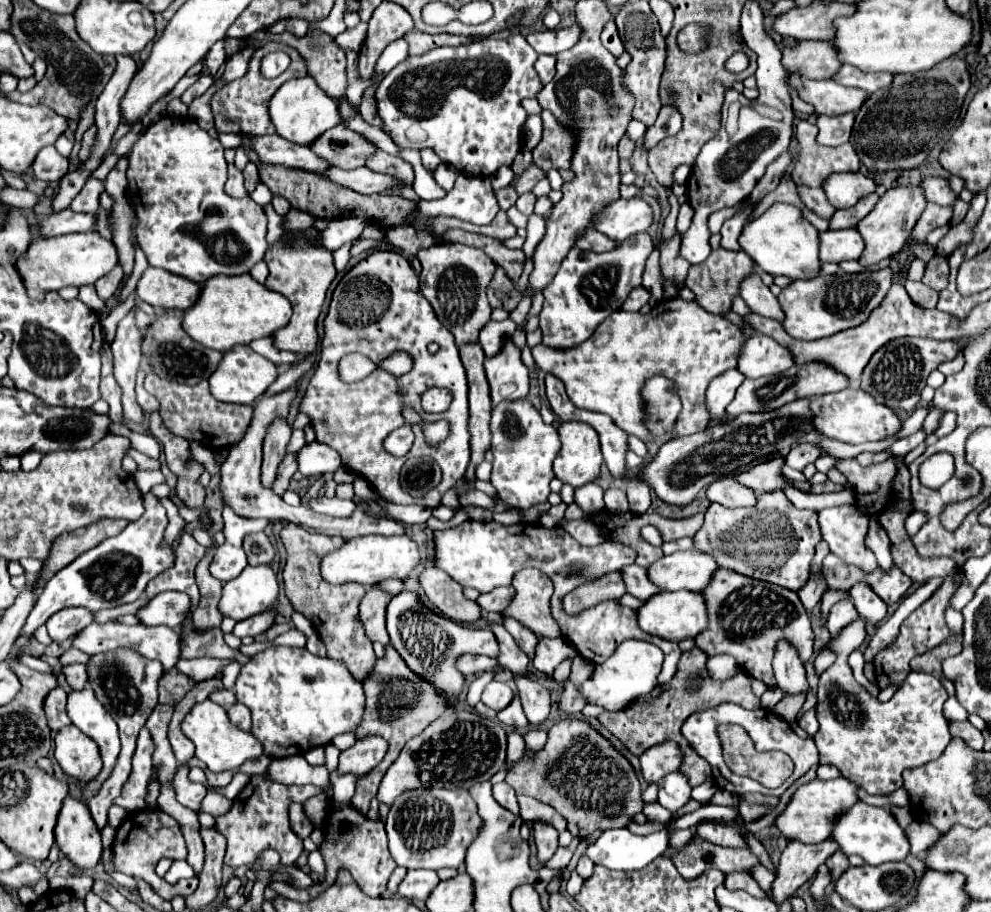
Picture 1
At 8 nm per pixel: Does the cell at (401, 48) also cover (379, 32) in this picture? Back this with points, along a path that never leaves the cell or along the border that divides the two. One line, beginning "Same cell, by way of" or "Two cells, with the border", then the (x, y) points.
Two cells, with the border (376, 75), (376, 63), (384, 49), (390, 43), (396, 41), (396, 39), (405, 36)

